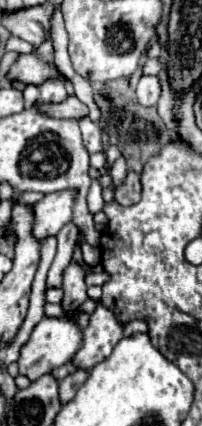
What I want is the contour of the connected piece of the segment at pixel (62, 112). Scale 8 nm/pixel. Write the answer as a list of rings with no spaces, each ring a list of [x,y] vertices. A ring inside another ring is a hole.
[[[66,96],[64,102],[60,104],[44,104],[44,102],[36,102],[36,106],[40,108],[40,112],[48,112],[48,116],[56,116],[56,118],[64,118],[64,120],[80,120],[88,116],[88,106],[84,102],[80,102],[76,96]]]

